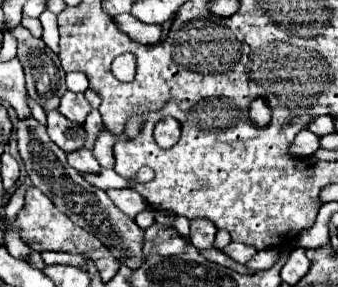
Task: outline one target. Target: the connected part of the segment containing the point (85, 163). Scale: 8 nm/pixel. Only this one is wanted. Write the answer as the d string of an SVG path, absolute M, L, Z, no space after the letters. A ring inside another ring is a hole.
M78 149L78 151L68 153L68 163L80 173L82 171L100 171L100 165L98 165L96 157L88 149Z

